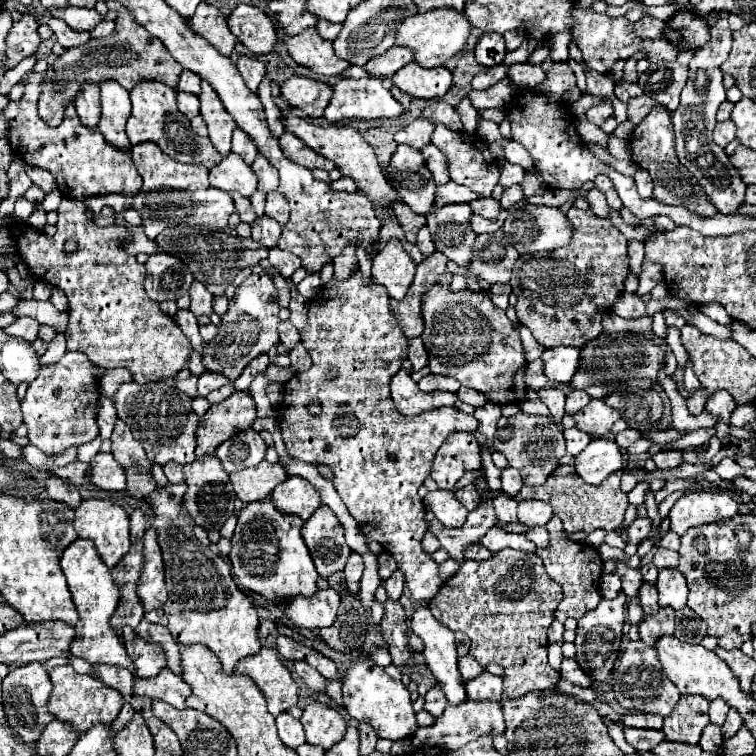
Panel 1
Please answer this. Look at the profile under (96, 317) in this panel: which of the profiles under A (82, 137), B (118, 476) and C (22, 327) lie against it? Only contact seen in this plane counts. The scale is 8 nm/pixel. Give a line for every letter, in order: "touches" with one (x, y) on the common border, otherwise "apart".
A: touches (73, 199)
B: apart
C: apart

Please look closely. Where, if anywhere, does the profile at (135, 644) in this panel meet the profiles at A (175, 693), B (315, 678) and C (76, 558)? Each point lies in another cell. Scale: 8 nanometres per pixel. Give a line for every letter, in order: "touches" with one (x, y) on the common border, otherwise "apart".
A: touches (149, 676)
B: apart
C: touches (127, 653)

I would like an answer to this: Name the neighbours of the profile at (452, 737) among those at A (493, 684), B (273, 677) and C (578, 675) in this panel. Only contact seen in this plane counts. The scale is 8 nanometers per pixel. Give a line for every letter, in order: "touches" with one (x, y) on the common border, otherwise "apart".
A: touches (483, 699)
B: apart
C: apart

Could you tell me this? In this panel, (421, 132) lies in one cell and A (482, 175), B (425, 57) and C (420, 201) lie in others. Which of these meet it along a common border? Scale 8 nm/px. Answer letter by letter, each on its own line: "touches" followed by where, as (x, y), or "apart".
A: touches (431, 133)
B: apart
C: touches (410, 146)

